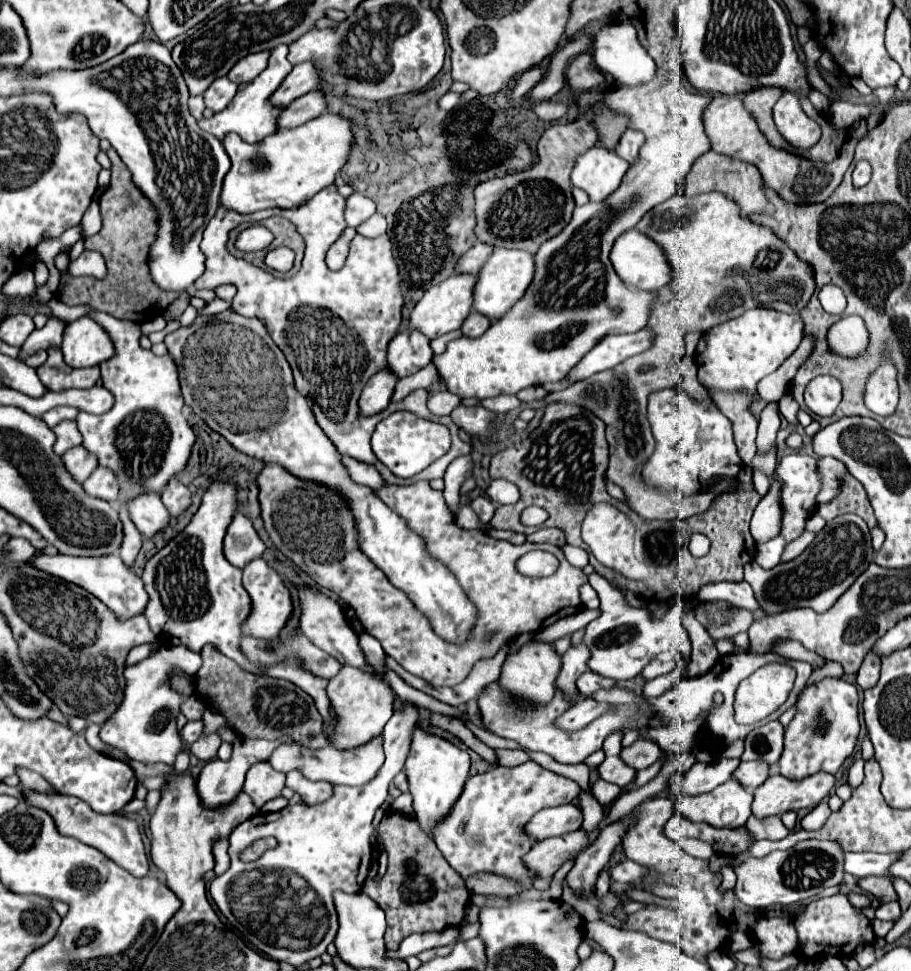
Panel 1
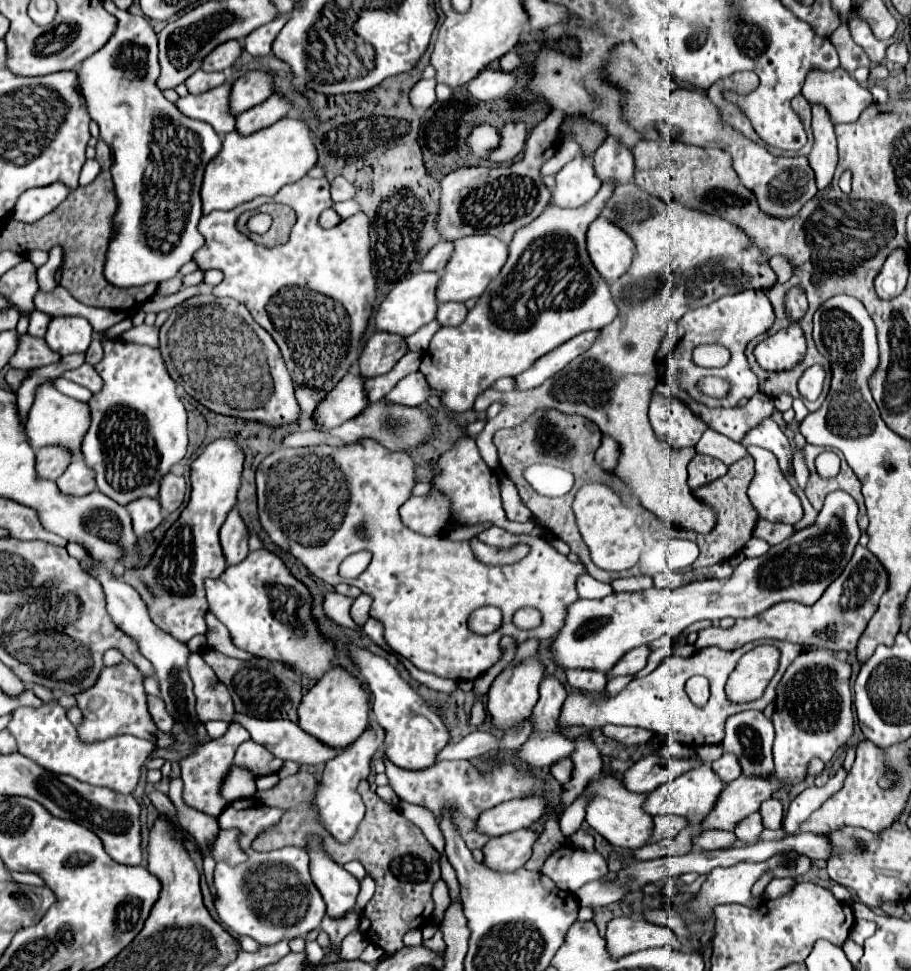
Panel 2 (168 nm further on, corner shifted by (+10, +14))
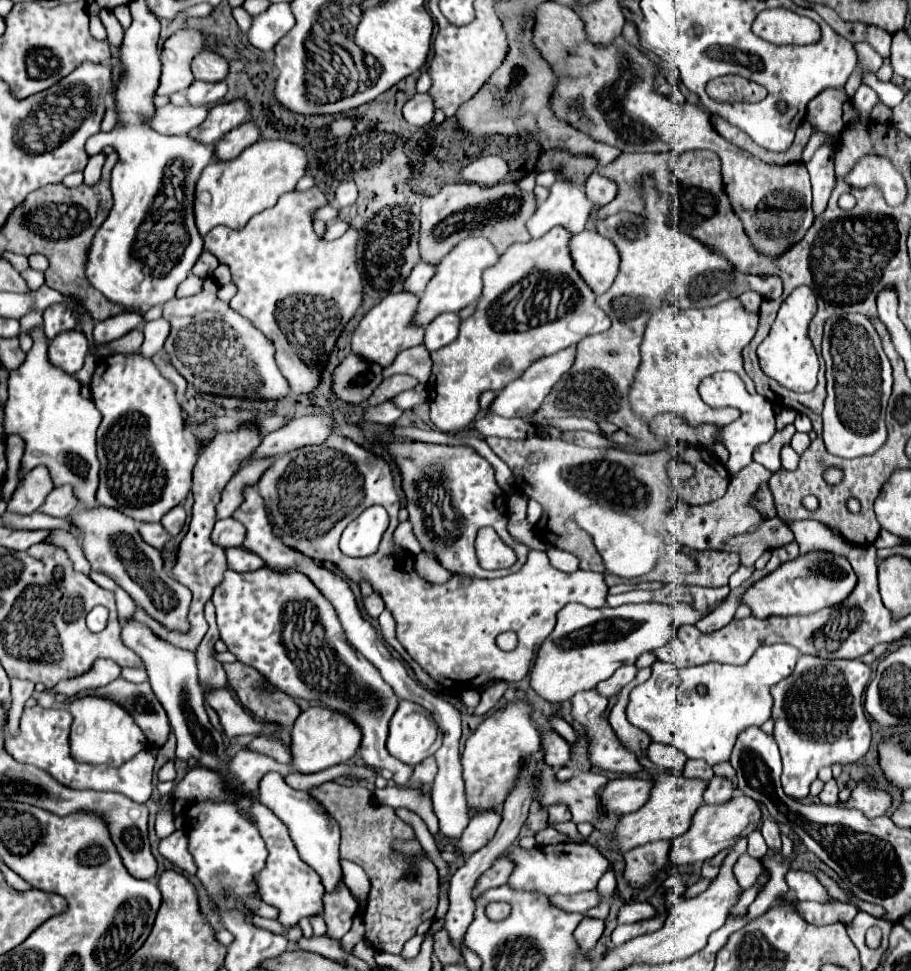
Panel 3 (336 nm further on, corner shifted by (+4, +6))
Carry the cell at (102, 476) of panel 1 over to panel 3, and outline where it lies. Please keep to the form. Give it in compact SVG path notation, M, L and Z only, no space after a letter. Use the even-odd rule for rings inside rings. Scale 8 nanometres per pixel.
M61 485L49 493L47 501L39 511L53 517L67 517L77 507L79 507L79 499L75 497L75 491L71 489L71 485Z

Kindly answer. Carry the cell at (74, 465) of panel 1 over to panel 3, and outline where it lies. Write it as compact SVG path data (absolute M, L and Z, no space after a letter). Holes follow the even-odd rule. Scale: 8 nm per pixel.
M39 465L37 469L23 475L21 485L15 489L15 493L7 505L7 511L15 511L15 513L23 513L23 515L33 513L43 505L43 501L47 499L47 495L53 489L55 489L55 485L51 481L49 469Z

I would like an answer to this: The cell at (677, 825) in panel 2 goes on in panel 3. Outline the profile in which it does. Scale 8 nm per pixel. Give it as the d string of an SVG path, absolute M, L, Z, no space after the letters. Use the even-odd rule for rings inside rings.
M661 839L661 841L651 841L651 843L645 843L645 845L639 845L627 851L623 855L625 857L625 879L637 887L647 885L651 877L667 863L669 849L671 849L671 841Z

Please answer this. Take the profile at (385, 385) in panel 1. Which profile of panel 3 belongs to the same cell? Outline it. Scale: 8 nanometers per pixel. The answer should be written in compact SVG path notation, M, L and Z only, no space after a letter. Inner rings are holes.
M329 413L293 419L281 429L265 435L261 445L255 449L255 457L275 457L301 449L305 445L321 445L333 433L333 427L335 417Z

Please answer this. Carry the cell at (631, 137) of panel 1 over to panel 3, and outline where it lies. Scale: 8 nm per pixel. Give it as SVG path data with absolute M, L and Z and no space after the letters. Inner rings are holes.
M593 173L587 183L585 183L587 195L591 197L591 201L595 201L595 205L605 205L611 203L617 195L617 183L609 181L609 177Z

